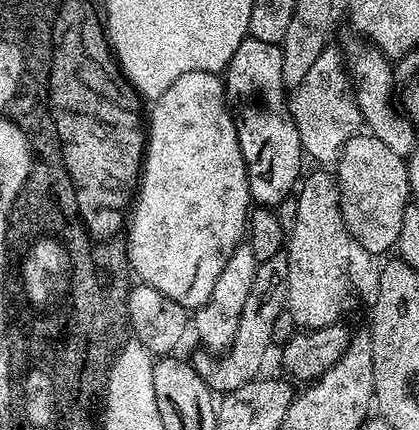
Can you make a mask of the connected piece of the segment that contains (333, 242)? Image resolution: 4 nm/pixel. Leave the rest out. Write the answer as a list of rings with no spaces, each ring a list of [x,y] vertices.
[[[317,172],[321,173],[306,176],[296,190],[295,227],[287,233],[287,313],[293,316],[297,327],[305,331],[338,324],[349,297],[351,238],[341,210],[341,192],[332,172]]]

